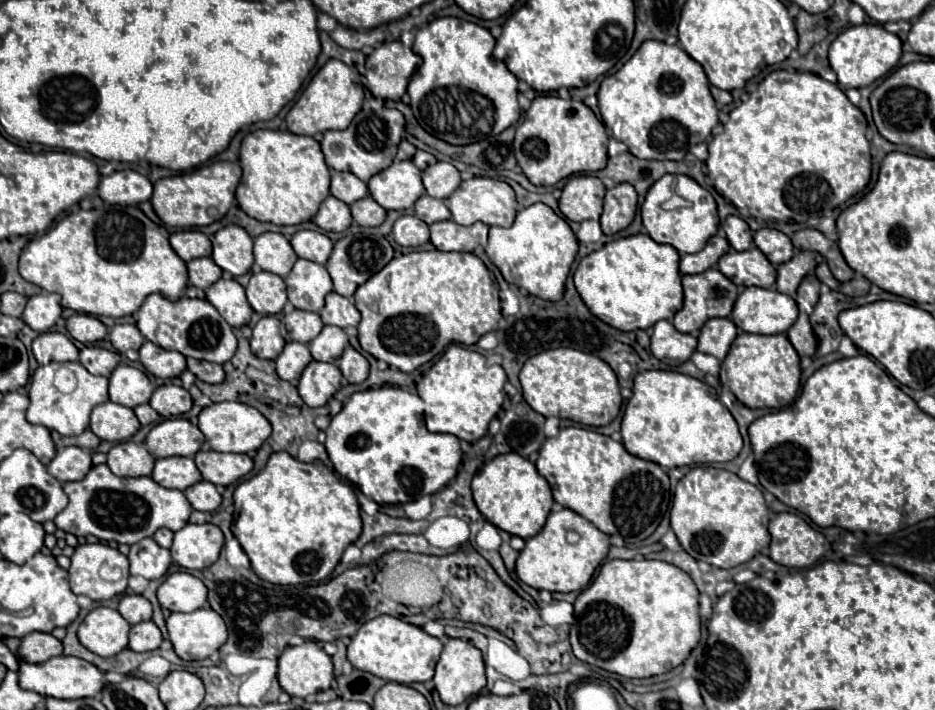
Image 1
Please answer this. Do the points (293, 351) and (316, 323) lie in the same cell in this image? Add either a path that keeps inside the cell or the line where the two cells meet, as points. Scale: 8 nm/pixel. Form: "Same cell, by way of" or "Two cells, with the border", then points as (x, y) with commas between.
Two cells, with the border (286, 311), (288, 315), (284, 315), (284, 325), (288, 329), (290, 339), (298, 341), (298, 343), (308, 344)

